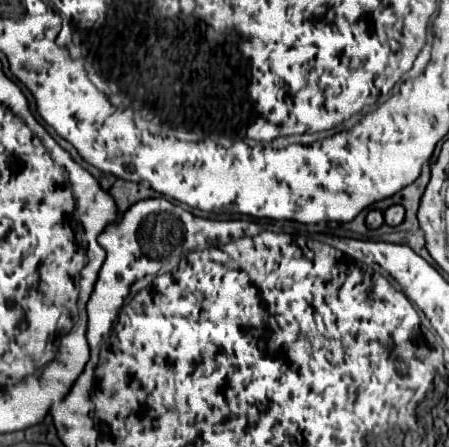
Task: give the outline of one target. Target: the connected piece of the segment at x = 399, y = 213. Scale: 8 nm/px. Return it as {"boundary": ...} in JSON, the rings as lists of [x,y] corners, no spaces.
{"boundary":[[[394,204],[384,210],[384,222],[388,226],[398,226],[398,224],[402,224],[402,220],[404,220],[404,206]]]}

